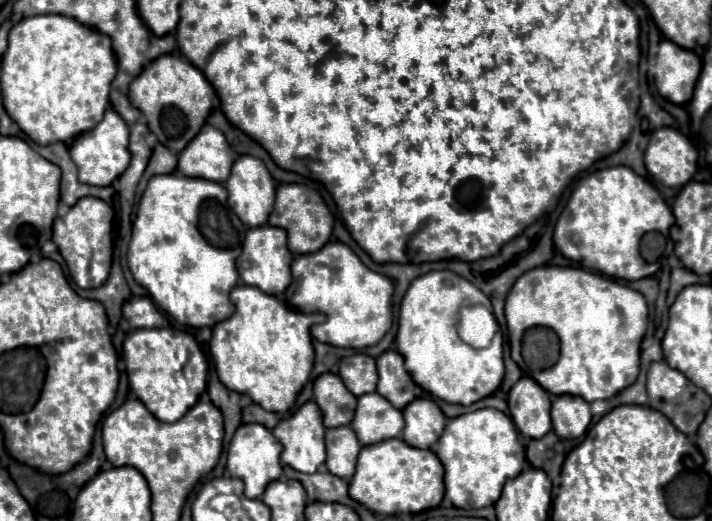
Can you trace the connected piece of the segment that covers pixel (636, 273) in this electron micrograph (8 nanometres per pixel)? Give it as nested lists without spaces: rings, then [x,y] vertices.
[[[622,165],[608,167],[608,169],[594,171],[586,177],[582,177],[574,190],[576,191],[572,192],[566,203],[566,209],[554,229],[554,245],[568,259],[584,261],[592,269],[596,269],[608,277],[618,277],[618,279],[626,279],[626,281],[636,281],[636,279],[654,275],[660,269],[660,265],[646,263],[640,257],[640,239],[648,231],[660,231],[660,233],[668,235],[668,229],[674,225],[674,217],[672,217],[670,207],[660,197],[660,193],[644,177],[636,175],[630,167],[622,167]]]

